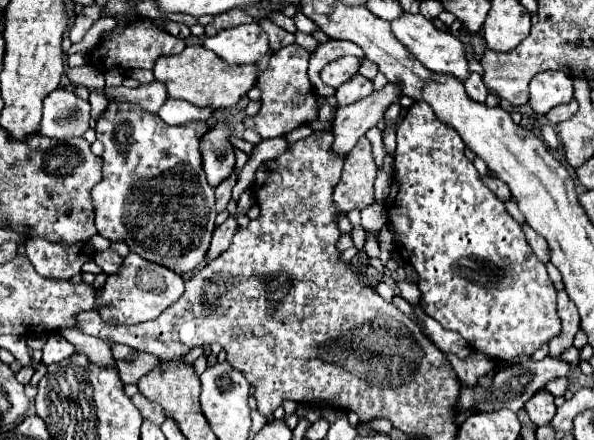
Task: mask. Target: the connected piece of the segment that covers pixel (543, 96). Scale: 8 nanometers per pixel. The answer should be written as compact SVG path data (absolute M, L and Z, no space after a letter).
M545 71L533 77L531 81L531 99L533 111L547 115L553 107L569 103L573 99L573 79L563 71Z

